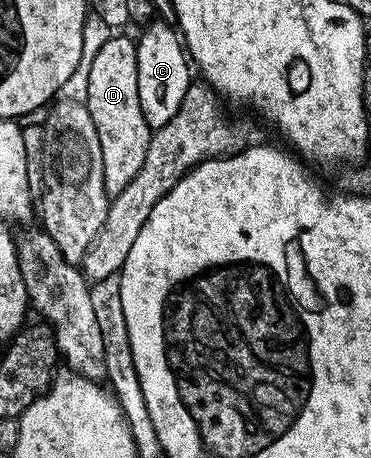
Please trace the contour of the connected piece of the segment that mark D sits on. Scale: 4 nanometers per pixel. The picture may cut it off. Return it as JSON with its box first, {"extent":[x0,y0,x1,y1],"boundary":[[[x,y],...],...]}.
{"extent":[86,33,153,197],"boundary":[[[127,33],[112,34],[109,41],[105,41],[99,48],[97,55],[93,59],[93,63],[89,68],[89,85],[88,97],[86,101],[89,113],[93,117],[93,125],[97,125],[97,141],[101,141],[101,165],[105,169],[105,193],[109,197],[114,197],[117,193],[121,193],[121,189],[125,189],[125,185],[129,185],[129,181],[133,181],[133,177],[137,177],[137,169],[141,169],[141,165],[145,165],[145,153],[149,153],[149,141],[153,134],[153,128],[145,121],[145,113],[141,113],[141,97],[137,93],[137,49],[135,48],[136,40],[131,39]]]}

